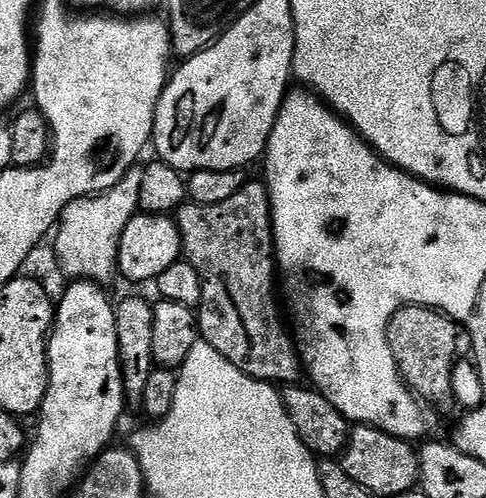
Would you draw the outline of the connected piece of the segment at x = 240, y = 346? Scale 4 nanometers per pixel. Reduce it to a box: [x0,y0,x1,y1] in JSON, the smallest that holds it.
[177,180,305,387]

